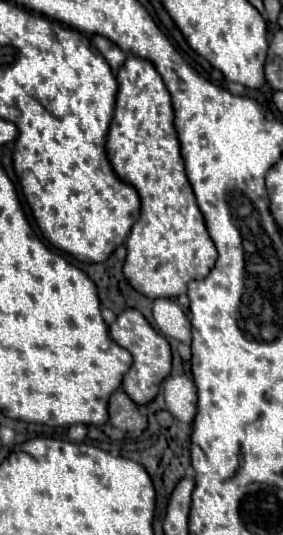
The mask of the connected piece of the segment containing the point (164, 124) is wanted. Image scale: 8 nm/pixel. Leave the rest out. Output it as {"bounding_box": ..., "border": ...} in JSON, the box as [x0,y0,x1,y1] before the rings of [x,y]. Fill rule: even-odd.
{"bounding_box":[107,56,217,300],"border":[[[129,56],[123,64],[123,70],[117,74],[119,82],[119,92],[117,92],[117,102],[115,102],[115,114],[113,114],[113,124],[109,126],[107,134],[107,156],[109,162],[115,170],[115,174],[125,182],[131,184],[139,198],[141,198],[141,216],[131,228],[127,236],[127,258],[123,264],[123,274],[127,282],[143,296],[155,300],[155,298],[173,298],[181,296],[187,290],[189,280],[203,280],[209,272],[211,266],[217,260],[217,250],[209,238],[209,232],[205,228],[205,220],[201,210],[197,208],[191,184],[185,176],[183,168],[183,158],[179,154],[179,140],[177,132],[173,128],[173,108],[171,108],[171,96],[153,68],[151,62]]]}

